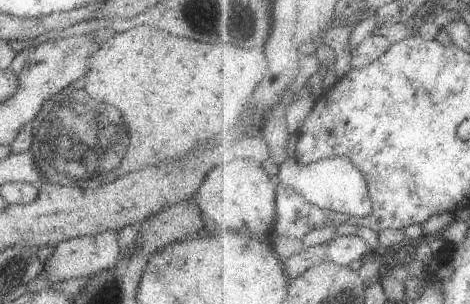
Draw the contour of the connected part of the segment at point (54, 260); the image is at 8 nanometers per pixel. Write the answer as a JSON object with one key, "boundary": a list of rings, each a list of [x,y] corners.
{"boundary":[[[108,231],[91,237],[76,237],[59,242],[47,261],[42,262],[40,273],[50,282],[64,282],[70,278],[86,278],[90,274],[110,269],[116,264],[119,256],[124,252],[120,250],[116,240],[116,231]]]}

